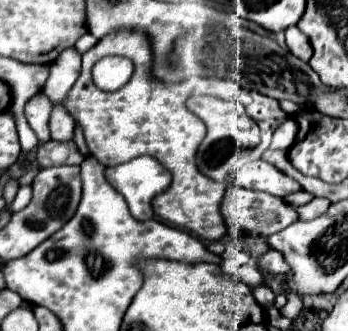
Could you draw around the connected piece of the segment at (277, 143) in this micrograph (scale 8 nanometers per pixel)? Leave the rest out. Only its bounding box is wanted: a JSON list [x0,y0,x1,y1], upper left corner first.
[269,118,297,150]

